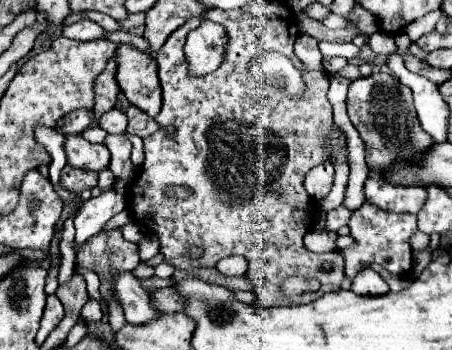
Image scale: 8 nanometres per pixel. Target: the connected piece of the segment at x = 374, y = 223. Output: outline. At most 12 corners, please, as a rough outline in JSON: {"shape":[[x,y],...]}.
{"shape":[[374,204],[352,212],[356,238],[340,250],[346,278],[366,264],[406,276],[412,270],[414,214]]}

